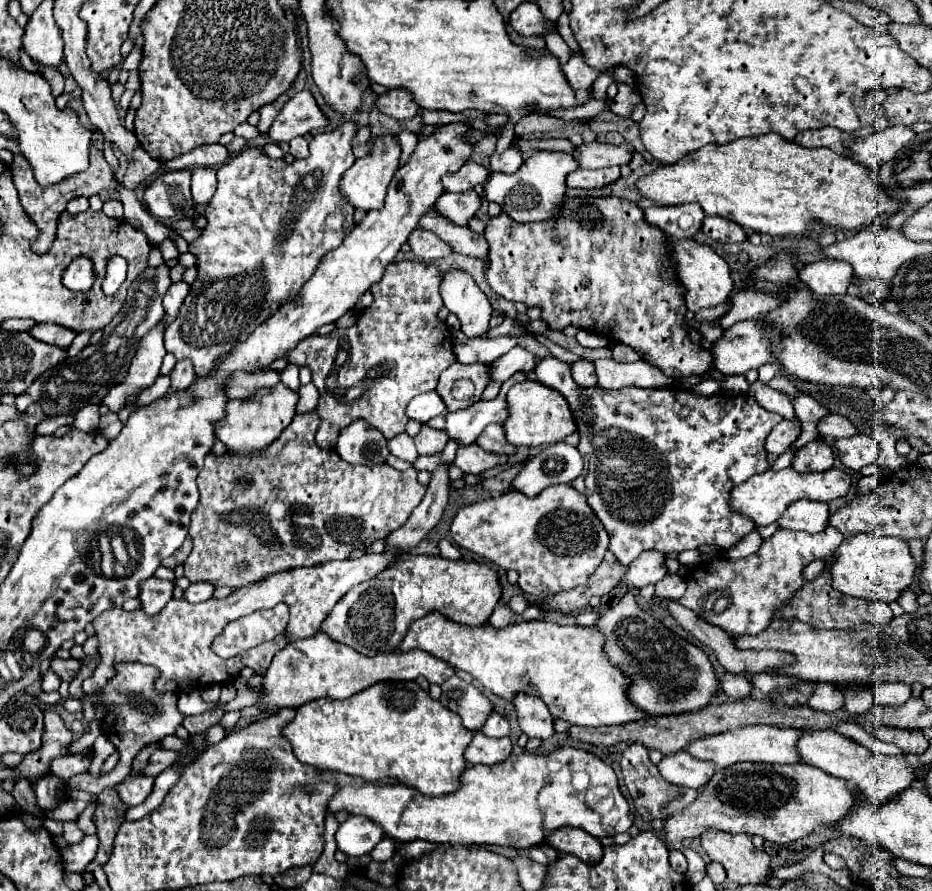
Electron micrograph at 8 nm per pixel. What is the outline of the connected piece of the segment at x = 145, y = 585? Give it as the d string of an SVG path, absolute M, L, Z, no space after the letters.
M148 577L140 583L140 595L138 601L142 603L142 611L152 615L160 613L160 609L172 599L172 581L162 581L156 577Z

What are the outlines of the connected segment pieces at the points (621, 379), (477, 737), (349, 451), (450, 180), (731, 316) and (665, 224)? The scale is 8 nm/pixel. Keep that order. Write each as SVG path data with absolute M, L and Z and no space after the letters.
M598 359L596 363L598 387L602 389L622 389L626 385L636 387L670 387L674 381L668 379L660 369L646 365L646 361L636 363L616 363L614 359Z
M482 731L474 733L470 747L466 749L466 757L470 765L492 765L508 759L512 753L512 741L504 739L490 739Z
M360 419L342 429L334 451L350 465L378 465L390 453L386 437Z
M468 161L458 173L452 173L448 177L444 177L444 189L446 191L468 191L476 185L484 185L490 177L490 171L474 161Z
M740 291L736 295L730 313L726 313L718 323L722 329L728 325L734 325L744 319L754 319L760 317L760 313L766 313L768 309L774 309L780 305L780 297L770 297L770 293L760 293L760 291Z
M650 203L644 209L644 219L648 219L648 223L662 229L666 235L674 239L692 239L702 225L704 211L698 203L688 203L688 205Z

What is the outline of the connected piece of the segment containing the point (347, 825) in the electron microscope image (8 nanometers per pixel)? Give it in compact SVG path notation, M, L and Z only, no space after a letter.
M348 815L348 819L344 823L340 823L340 827L336 831L338 849L350 857L360 857L360 855L370 853L382 837L384 837L382 827L364 815L362 817Z

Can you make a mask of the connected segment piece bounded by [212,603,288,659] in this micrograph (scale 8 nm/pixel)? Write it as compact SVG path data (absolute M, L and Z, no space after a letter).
M278 603L272 609L256 611L236 621L230 621L224 631L212 641L212 651L222 657L230 659L236 657L258 643L272 641L276 635L284 635L288 625L288 605Z

